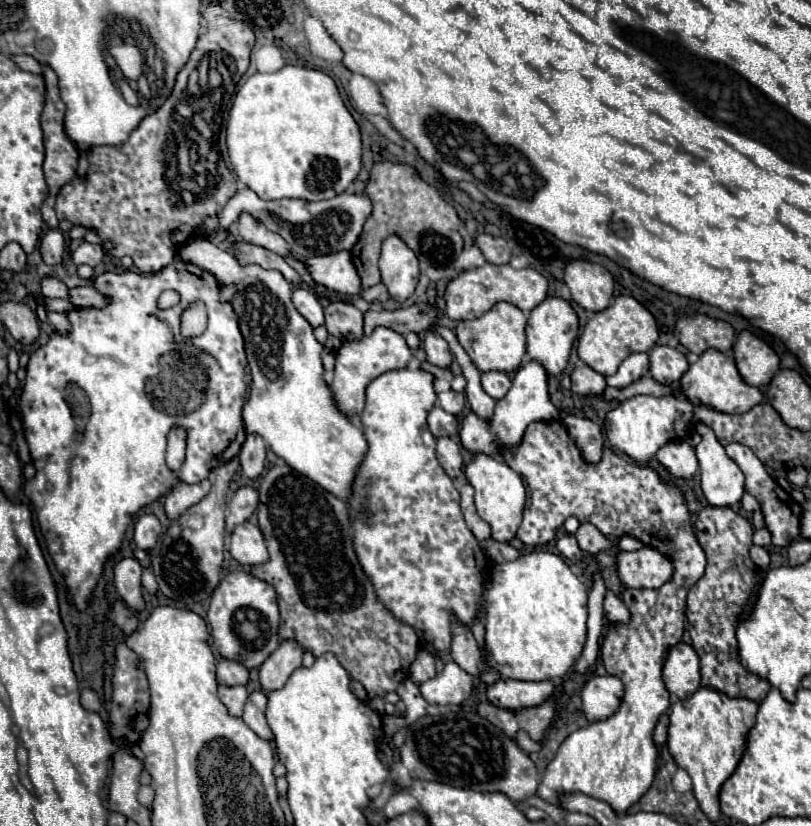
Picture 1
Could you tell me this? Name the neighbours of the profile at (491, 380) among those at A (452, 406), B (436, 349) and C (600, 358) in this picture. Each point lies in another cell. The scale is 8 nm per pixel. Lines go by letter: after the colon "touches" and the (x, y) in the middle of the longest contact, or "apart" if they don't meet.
A: apart
B: apart
C: apart

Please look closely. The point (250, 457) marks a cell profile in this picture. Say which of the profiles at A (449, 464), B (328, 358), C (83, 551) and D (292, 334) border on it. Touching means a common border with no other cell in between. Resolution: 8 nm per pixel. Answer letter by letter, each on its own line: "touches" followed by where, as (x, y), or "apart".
A: apart
B: apart
C: touches (242, 444)
D: touches (262, 438)

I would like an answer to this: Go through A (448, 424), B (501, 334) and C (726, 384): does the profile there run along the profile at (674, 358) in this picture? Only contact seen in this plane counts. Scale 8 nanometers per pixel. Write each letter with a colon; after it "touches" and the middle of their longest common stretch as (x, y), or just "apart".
A: apart
B: apart
C: touches (685, 372)

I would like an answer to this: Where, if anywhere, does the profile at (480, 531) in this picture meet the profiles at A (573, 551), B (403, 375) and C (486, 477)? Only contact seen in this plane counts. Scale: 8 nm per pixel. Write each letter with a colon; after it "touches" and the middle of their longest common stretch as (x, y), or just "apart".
A: apart
B: touches (464, 517)
C: touches (476, 508)

